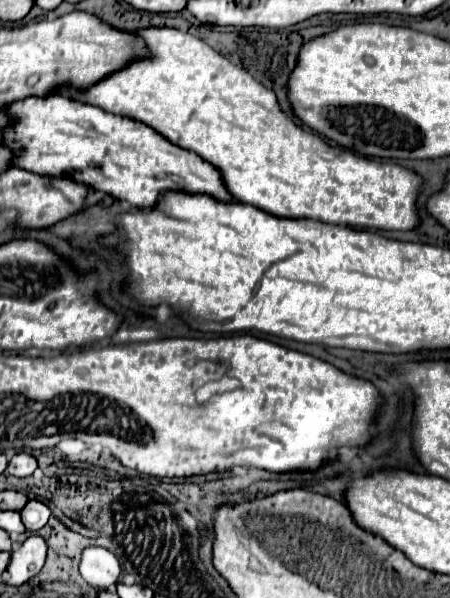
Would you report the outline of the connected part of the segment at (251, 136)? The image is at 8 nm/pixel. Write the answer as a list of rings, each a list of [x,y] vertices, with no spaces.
[[[149,28],[149,30],[135,30],[135,34],[143,36],[145,42],[151,48],[151,58],[145,58],[141,62],[133,62],[129,64],[129,68],[123,68],[121,72],[115,72],[113,76],[109,76],[109,80],[105,82],[97,82],[93,88],[79,92],[79,90],[69,90],[69,88],[59,88],[57,94],[65,96],[65,98],[73,98],[79,102],[89,102],[93,106],[99,106],[107,112],[119,114],[119,116],[129,116],[133,120],[139,120],[151,128],[155,128],[157,132],[161,132],[169,142],[193,150],[197,152],[201,158],[211,160],[213,166],[221,168],[221,172],[225,174],[225,184],[229,188],[229,192],[245,204],[251,204],[255,208],[265,210],[267,214],[279,216],[279,218],[309,218],[309,220],[317,220],[317,222],[325,222],[325,224],[337,224],[337,226],[349,226],[349,228],[375,228],[375,230],[417,230],[421,224],[421,216],[417,210],[417,196],[421,194],[423,188],[423,178],[419,174],[415,174],[409,168],[403,168],[399,164],[389,164],[389,162],[375,162],[375,160],[367,160],[363,156],[357,156],[351,150],[339,148],[339,146],[331,146],[327,144],[319,134],[311,132],[311,130],[303,130],[301,126],[295,124],[295,120],[283,112],[283,108],[279,106],[279,100],[275,96],[273,90],[265,88],[263,84],[259,84],[247,70],[243,70],[241,66],[231,64],[225,56],[221,56],[219,52],[215,52],[209,44],[205,44],[203,40],[181,32],[181,30],[173,30],[173,28]]]

